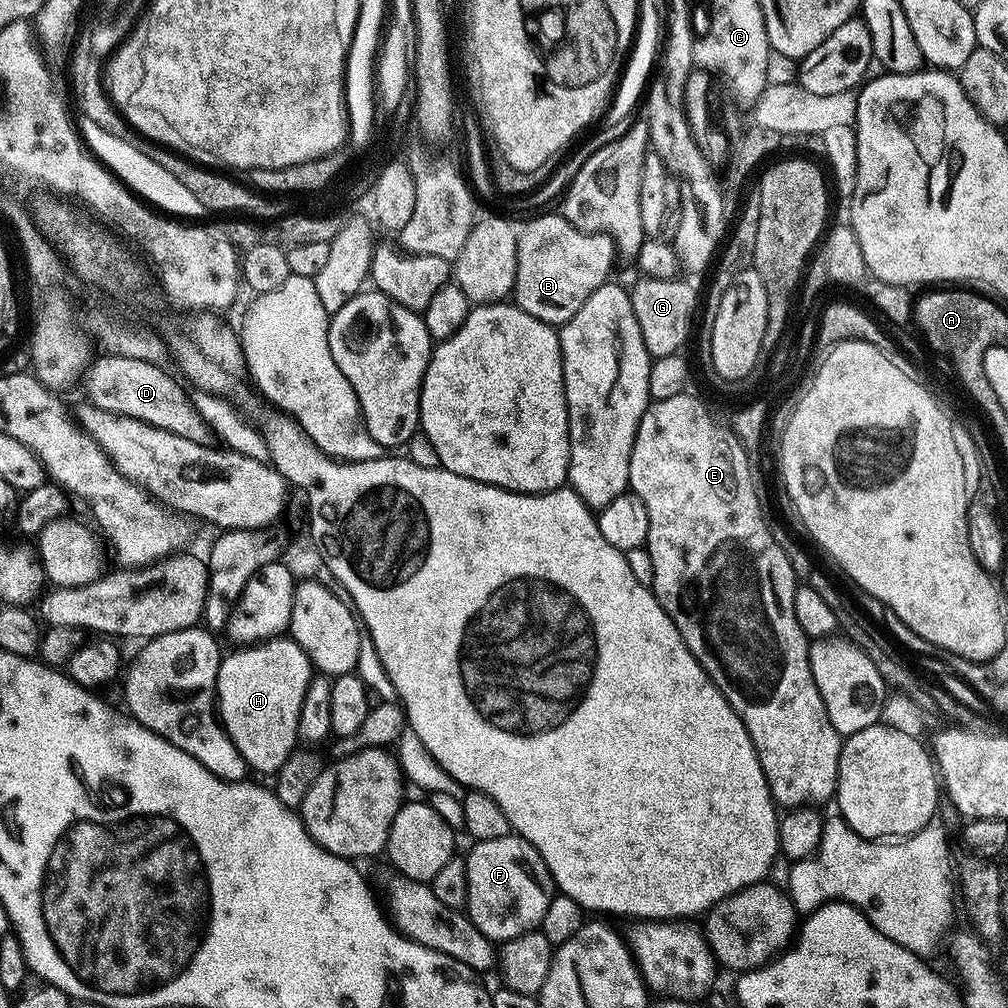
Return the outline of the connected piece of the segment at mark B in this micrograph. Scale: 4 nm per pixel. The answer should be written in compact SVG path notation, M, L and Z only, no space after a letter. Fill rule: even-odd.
M563 214L536 216L516 238L514 303L543 324L563 326L609 279L614 245L602 232L579 232Z

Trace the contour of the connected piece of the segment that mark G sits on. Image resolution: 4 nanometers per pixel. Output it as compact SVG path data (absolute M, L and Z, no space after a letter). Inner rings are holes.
M640 278L636 285L631 285L634 318L638 318L638 330L642 330L642 342L649 357L655 358L680 352L692 332L692 315L696 312L696 292L686 281L680 279Z

